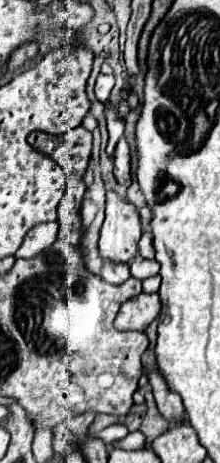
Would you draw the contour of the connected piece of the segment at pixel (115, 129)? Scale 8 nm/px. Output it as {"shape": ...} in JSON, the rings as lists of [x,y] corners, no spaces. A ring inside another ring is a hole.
{"shape":[[[106,110],[106,120],[108,120],[108,132],[110,132],[110,140],[108,140],[106,152],[108,152],[108,156],[112,158],[114,146],[116,146],[116,142],[120,140],[120,136],[124,134],[124,122],[122,122],[114,112],[110,112],[110,110]]]}

